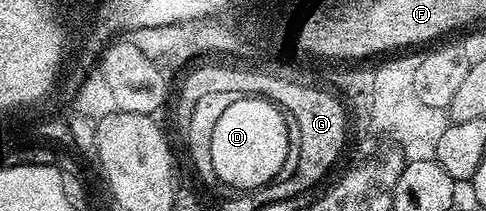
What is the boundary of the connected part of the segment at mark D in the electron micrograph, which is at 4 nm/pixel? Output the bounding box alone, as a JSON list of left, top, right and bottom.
[212,95,290,191]

